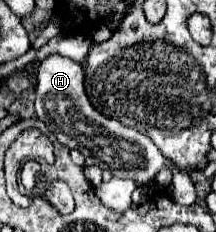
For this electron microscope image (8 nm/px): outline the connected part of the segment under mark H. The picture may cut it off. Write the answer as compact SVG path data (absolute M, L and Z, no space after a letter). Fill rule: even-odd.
M49 55L39 63L39 81L35 89L35 113L47 125L47 129L57 137L59 143L67 145L69 149L79 149L91 163L113 173L113 177L133 179L141 187L145 187L151 179L155 179L157 171L167 167L175 171L175 165L161 155L161 151L153 145L153 141L139 131L125 127L123 123L103 117L89 101L85 93L85 73L83 67L69 57L63 55Z

